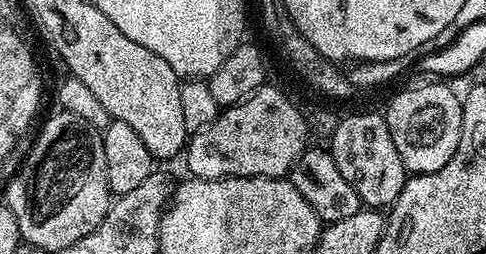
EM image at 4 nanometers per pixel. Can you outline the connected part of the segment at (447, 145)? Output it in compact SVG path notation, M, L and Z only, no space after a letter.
M448 84L417 85L414 89L405 89L397 93L383 109L391 139L395 139L395 148L403 159L410 174L437 173L443 163L455 155L459 147L459 135L463 127L461 114L461 97L448 89Z

